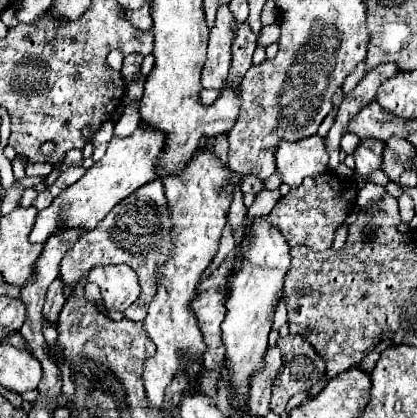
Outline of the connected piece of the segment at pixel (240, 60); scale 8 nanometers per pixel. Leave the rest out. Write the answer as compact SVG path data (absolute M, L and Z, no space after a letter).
M244 22L244 24L240 24L238 36L232 42L232 68L228 74L228 86L232 90L240 88L244 74L252 66L254 50L256 50L256 34L250 30L248 22Z

